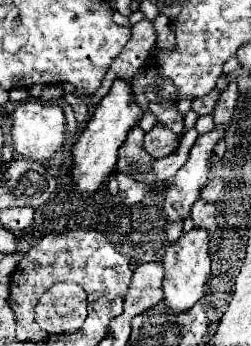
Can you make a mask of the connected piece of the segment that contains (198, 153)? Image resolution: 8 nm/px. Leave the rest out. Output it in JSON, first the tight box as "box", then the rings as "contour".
{"box":[166,125,226,221],"contour":[[[218,125],[212,131],[200,135],[190,149],[190,157],[184,167],[168,181],[166,187],[166,215],[168,221],[186,219],[190,215],[192,203],[200,197],[202,187],[208,183],[208,163],[214,153],[214,147],[220,139],[224,139],[226,127]]]}

